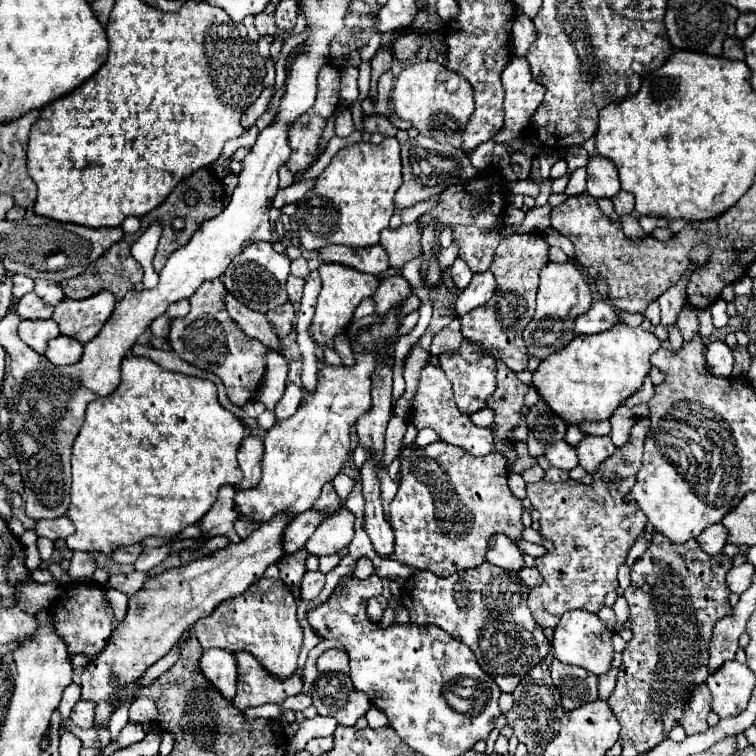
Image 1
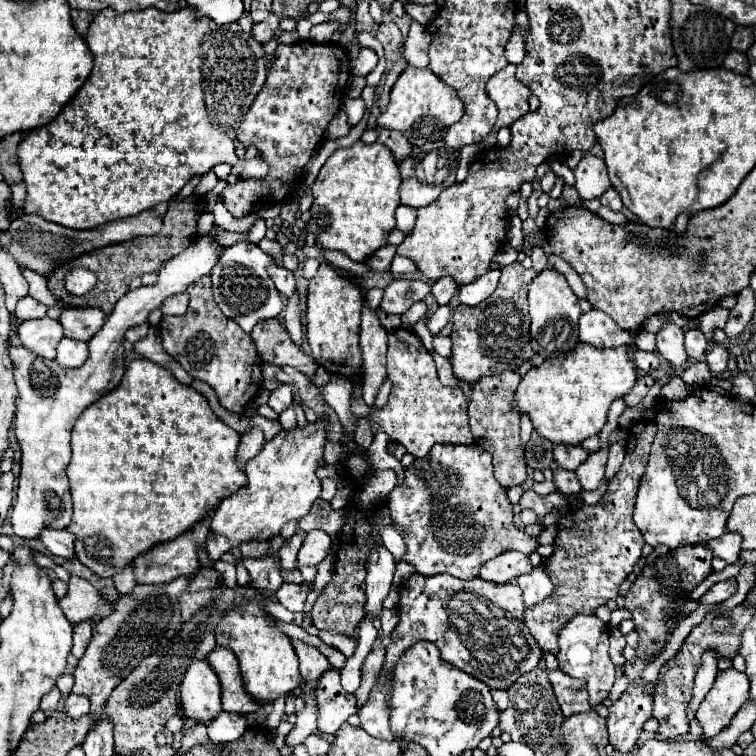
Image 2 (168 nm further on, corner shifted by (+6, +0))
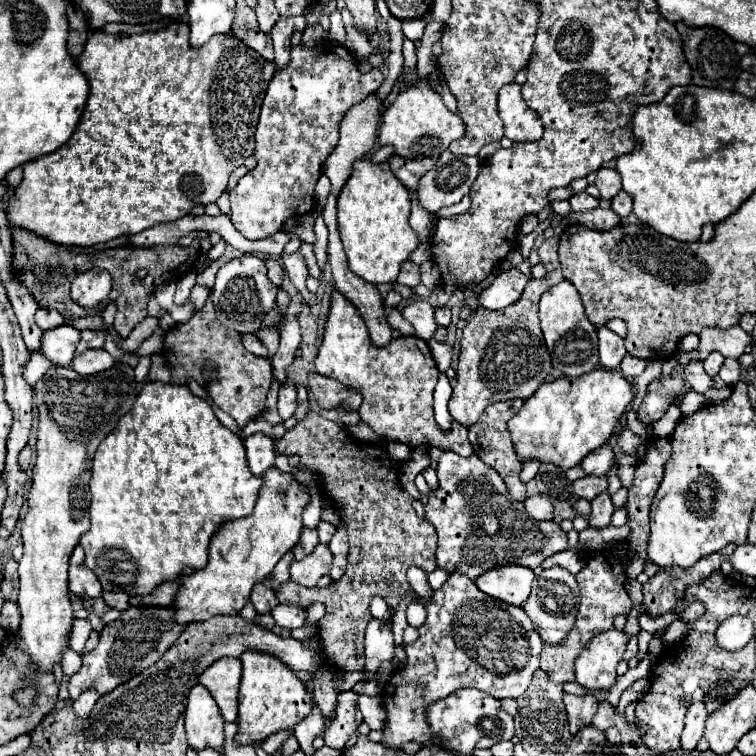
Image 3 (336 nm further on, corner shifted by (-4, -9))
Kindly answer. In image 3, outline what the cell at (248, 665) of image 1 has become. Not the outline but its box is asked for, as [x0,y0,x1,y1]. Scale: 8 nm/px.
[198,658,242,722]

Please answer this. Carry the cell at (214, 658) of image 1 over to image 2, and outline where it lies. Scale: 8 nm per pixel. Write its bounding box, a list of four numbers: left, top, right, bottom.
[180,659,222,725]

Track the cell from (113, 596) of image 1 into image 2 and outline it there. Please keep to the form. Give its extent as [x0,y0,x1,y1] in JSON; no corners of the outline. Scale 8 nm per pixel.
[58,575,112,625]

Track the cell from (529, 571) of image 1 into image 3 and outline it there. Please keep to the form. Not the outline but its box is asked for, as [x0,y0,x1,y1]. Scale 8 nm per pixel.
[522,566,580,644]

